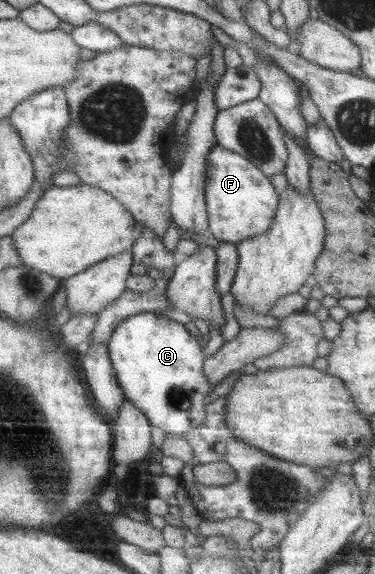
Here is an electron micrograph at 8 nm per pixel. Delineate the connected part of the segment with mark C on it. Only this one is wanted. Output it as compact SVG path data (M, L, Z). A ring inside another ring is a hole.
M144 312L127 320L114 333L113 339L109 342L109 351L111 352L112 360L114 361L118 376L122 384L122 388L126 391L127 400L131 400L142 412L148 415L148 418L152 421L152 424L163 429L167 434L175 434L178 438L188 438L189 434L204 424L208 420L208 395L212 393L214 386L210 384L209 376L207 375L207 357L205 348L200 344L200 339L196 338L184 324L170 320L167 316L154 312Z

